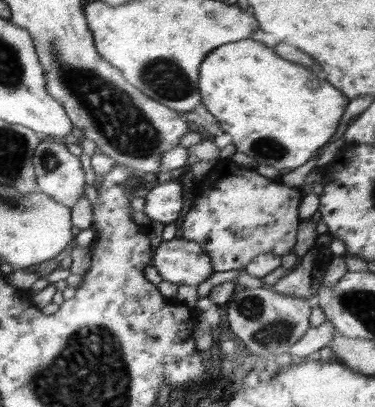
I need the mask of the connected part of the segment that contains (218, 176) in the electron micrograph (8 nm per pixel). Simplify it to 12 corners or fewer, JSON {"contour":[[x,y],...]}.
{"contour":[[219,159],[182,238],[216,272],[295,252],[301,187]]}

